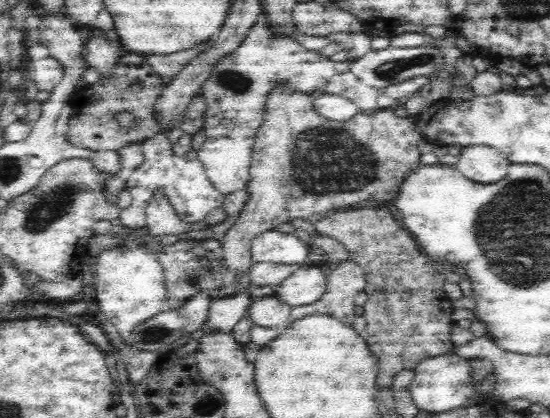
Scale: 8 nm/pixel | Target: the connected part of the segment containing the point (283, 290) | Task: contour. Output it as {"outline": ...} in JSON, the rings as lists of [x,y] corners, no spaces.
{"outline":[[[309,264],[307,267],[299,267],[295,273],[275,287],[275,296],[293,308],[311,305],[321,300],[327,284],[328,275],[323,266]]]}

